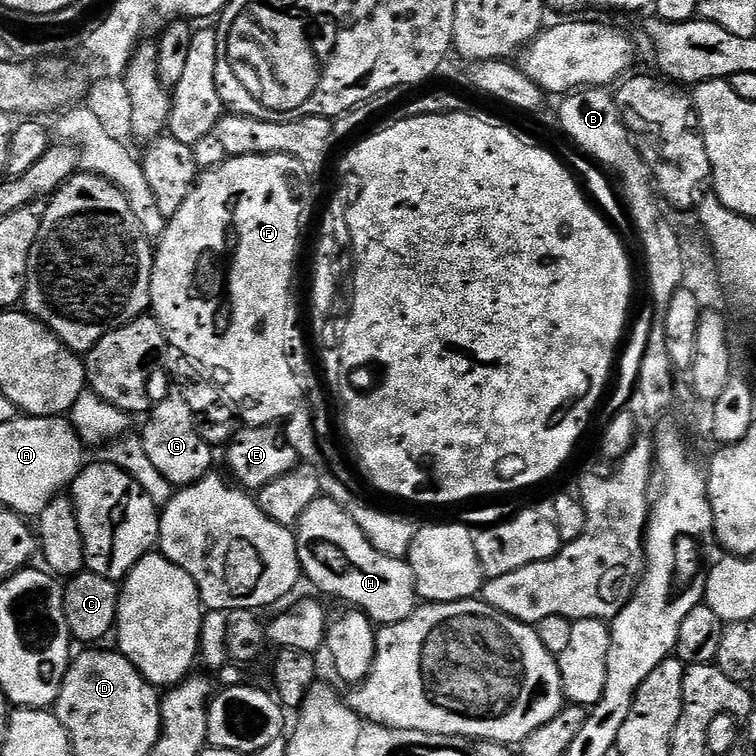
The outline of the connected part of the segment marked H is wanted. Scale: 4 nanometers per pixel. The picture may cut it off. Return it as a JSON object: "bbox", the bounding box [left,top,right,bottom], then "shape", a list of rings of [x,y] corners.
{"bbox":[294,498,418,626],"shape":[[[321,498],[310,502],[306,506],[306,514],[297,522],[294,535],[296,537],[296,549],[300,559],[301,573],[316,588],[321,588],[328,596],[333,596],[336,600],[345,600],[345,605],[353,609],[367,612],[372,623],[377,626],[402,622],[410,618],[410,614],[418,607],[418,597],[414,570],[407,559],[399,560],[393,556],[382,554],[362,534],[358,522],[354,522],[351,511],[347,507],[343,508],[336,500]]]}

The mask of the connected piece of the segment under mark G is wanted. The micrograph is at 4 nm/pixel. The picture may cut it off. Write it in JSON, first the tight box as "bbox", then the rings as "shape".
{"bbox":[139,394,213,490],"shape":[[[172,394],[164,401],[157,403],[152,411],[147,413],[144,432],[139,433],[140,440],[146,446],[146,455],[154,462],[158,474],[172,484],[173,489],[179,490],[198,482],[203,476],[209,475],[212,468],[213,445],[198,434],[198,426],[190,406],[186,406],[186,398]]]}

